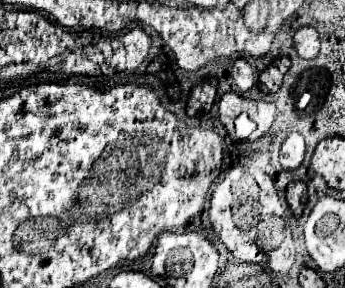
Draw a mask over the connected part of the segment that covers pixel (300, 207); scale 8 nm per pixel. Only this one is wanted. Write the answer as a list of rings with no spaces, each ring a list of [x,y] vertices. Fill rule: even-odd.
[[[294,180],[288,190],[286,190],[286,200],[294,212],[294,216],[298,218],[304,212],[304,206],[308,202],[308,194],[306,194],[306,184],[302,180]]]

